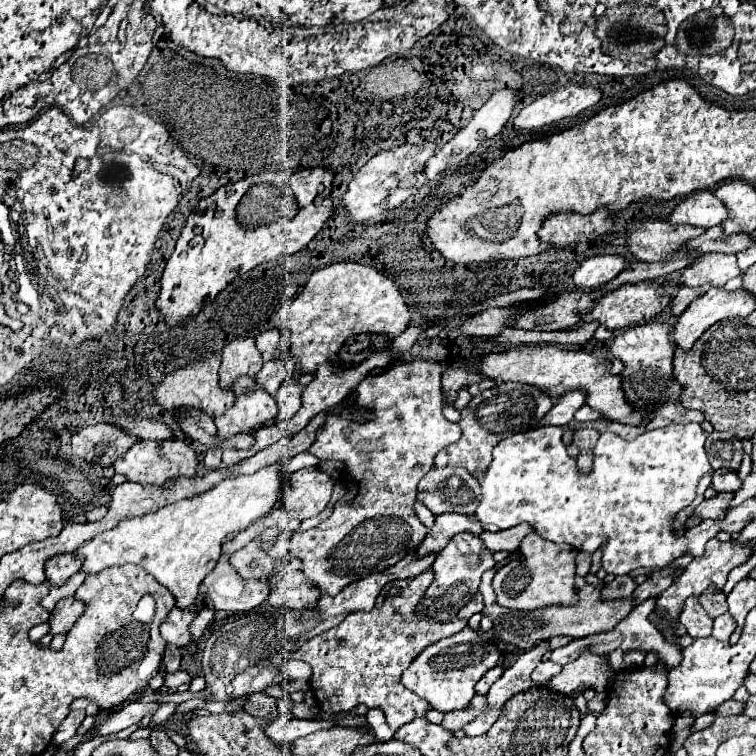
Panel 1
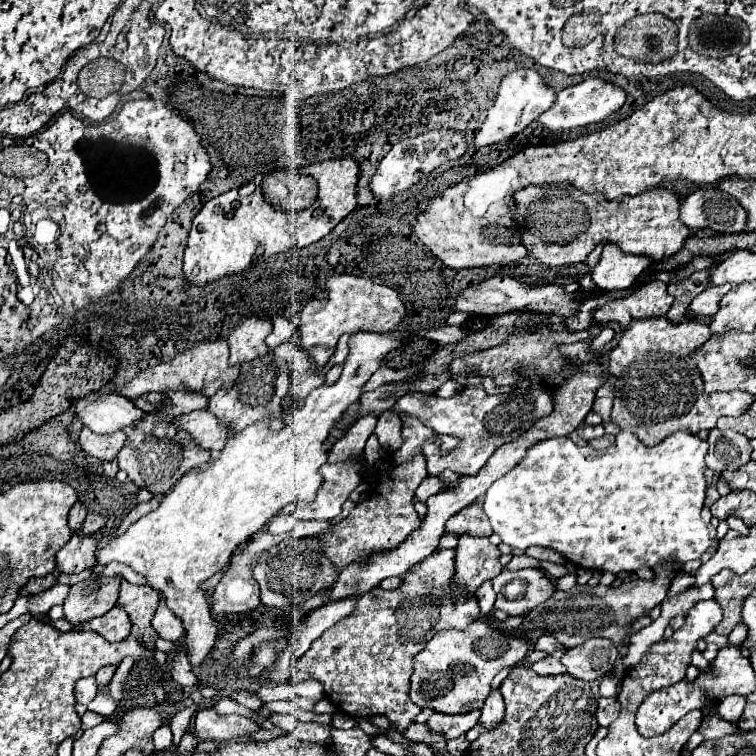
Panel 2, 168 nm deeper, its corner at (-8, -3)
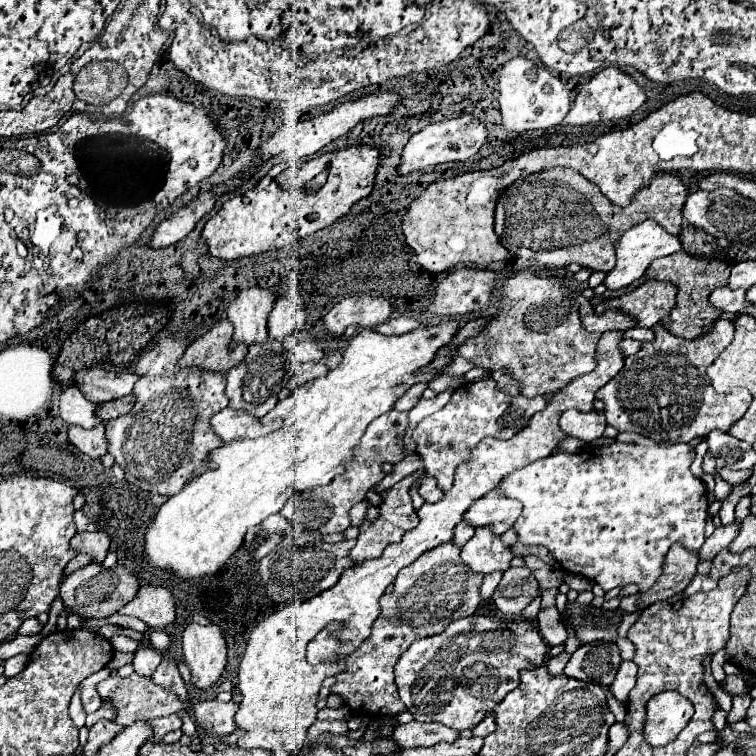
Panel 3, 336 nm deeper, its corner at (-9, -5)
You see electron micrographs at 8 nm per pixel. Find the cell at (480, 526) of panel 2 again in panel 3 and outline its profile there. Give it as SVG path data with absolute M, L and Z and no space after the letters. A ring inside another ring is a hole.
M493 488L469 508L463 520L473 526L491 526L495 534L503 534L515 524L519 514L521 502L507 498L501 488Z

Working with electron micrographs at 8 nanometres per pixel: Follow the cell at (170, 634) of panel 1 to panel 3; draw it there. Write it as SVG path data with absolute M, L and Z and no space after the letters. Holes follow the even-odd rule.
M143 584L135 600L119 610L119 614L135 616L143 620L147 626L161 630L175 620L175 598L169 588Z

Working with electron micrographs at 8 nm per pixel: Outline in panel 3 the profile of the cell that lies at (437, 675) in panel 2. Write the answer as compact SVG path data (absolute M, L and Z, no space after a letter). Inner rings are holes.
M469 616L451 622L441 634L409 646L395 666L395 682L403 704L417 722L439 722L457 732L473 730L521 682L521 670L545 664L549 646L529 618L495 620Z

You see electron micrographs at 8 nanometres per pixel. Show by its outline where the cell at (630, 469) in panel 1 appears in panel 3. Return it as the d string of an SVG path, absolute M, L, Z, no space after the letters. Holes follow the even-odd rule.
M613 442L609 446L601 446L601 448L589 448L589 450L583 450L583 452L577 452L577 454L565 454L565 452L557 452L557 454L551 454L549 458L545 460L537 460L517 472L511 472L501 484L499 488L503 488L503 492L509 496L509 498L515 498L523 504L523 512L519 516L519 520L515 522L515 530L519 534L519 542L523 544L537 544L537 546L545 546L551 556L571 574L577 574L577 576L583 576L583 578L589 578L593 582L597 582L605 592L613 590L613 588L623 588L627 584L637 584L639 588L639 594L645 594L657 580L657 576L661 574L661 568L665 564L665 556L667 556L667 550L671 548L671 544L675 542L681 542L687 550L697 550L703 546L705 542L705 536L703 536L703 530L705 530L705 522L707 522L707 488L703 488L703 482L699 478L695 478L689 470L691 462L693 462L693 456L695 452L691 450L689 444L673 444L669 448L663 448L663 446L637 446L637 444L621 444L621 442Z

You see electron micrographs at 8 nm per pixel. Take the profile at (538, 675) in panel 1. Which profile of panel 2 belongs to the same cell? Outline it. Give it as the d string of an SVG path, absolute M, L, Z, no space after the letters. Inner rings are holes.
M546 656L546 658L538 660L538 662L534 662L534 664L532 664L532 670L534 670L536 674L540 674L540 676L556 676L556 674L566 674L566 670L564 670L562 662L560 662L560 660L556 660L554 656Z

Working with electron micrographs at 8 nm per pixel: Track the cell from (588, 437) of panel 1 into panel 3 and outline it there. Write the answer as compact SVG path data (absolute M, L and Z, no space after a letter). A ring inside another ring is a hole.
M575 408L569 409L569 412L563 412L559 419L559 426L567 436L579 438L583 442L591 442L595 438L601 438L607 422L603 412L581 412Z

